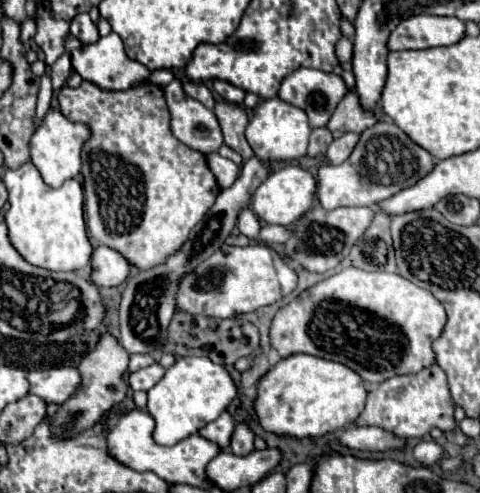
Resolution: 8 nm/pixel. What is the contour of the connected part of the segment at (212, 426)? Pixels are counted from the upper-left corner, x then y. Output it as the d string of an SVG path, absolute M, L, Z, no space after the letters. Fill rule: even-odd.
M224 411L224 413L220 413L220 417L216 421L204 425L198 433L204 439L216 443L222 451L226 451L230 447L230 439L232 439L232 433L234 433L234 421L228 415L228 411Z

